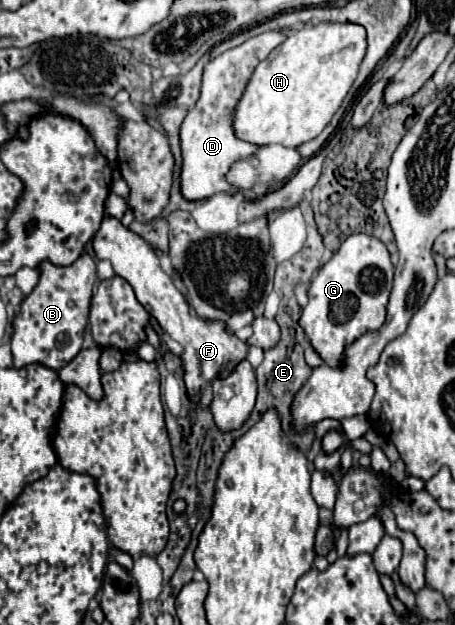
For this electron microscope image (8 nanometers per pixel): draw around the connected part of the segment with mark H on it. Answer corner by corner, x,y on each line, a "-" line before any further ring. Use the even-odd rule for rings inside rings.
321,21
289,35
253,71
233,119
237,137
259,147
271,143
299,147
315,139
351,89
365,51
365,27
359,23

